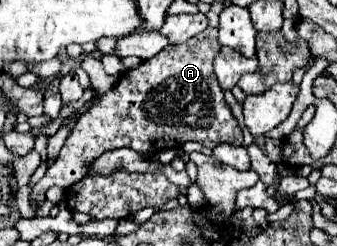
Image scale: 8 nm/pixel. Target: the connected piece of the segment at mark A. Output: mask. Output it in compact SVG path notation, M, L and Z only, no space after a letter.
M208 27L184 45L168 45L156 57L120 75L114 89L104 93L76 123L58 159L34 185L30 201L42 205L48 187L72 187L90 173L90 163L106 151L132 147L140 155L156 155L162 149L176 149L186 141L214 149L222 143L242 145L242 129L224 101L214 75L214 57L220 51L218 29Z

